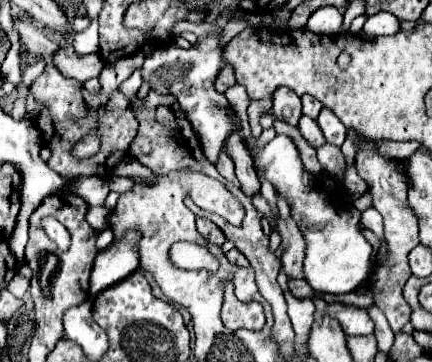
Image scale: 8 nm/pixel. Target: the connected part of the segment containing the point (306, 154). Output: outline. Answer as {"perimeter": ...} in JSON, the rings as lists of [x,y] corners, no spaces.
{"perimeter":[[[275,119],[275,131],[277,133],[283,133],[283,135],[287,135],[287,137],[291,137],[293,139],[293,143],[297,145],[297,149],[299,149],[299,153],[301,153],[301,159],[303,159],[303,165],[305,165],[305,169],[309,169],[309,173],[313,173],[315,177],[321,177],[321,175],[325,175],[325,171],[323,171],[323,167],[321,167],[321,163],[317,161],[317,155],[315,155],[315,149],[303,139],[303,135],[299,133],[299,129],[297,127],[291,127],[291,125],[287,125],[285,121],[279,121],[279,119]]]}

